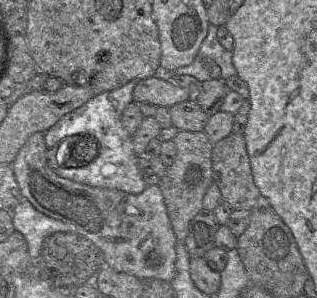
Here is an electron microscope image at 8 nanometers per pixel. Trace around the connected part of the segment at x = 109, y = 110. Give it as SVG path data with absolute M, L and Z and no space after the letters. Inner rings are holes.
M132 80L124 86L95 95L84 105L63 116L54 126L45 132L47 149L56 145L62 139L67 142L88 141L82 144L80 162L91 157L81 168L52 169L56 175L77 183L92 187L114 189L128 194L140 194L147 185L143 180L143 173L137 165L137 155L132 147L132 136L124 129L121 122L122 112L133 101L133 90L140 80Z

